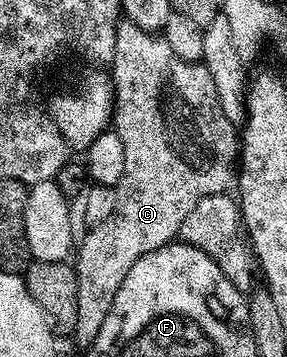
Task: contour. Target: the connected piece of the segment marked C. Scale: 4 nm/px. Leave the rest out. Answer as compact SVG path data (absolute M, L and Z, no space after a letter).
M120 22L110 59L109 74L111 85L115 88L113 130L124 143L124 173L117 186L116 208L112 215L92 226L83 244L79 243L77 247L80 259L80 263L77 263L77 305L83 313L107 312L129 269L133 269L137 261L145 257L145 253L164 250L180 234L182 222L199 201L226 192L230 183L232 186L241 146L236 124L231 123L222 112L209 69L202 61L190 63L177 57L162 34L141 29L141 25L136 23Z

